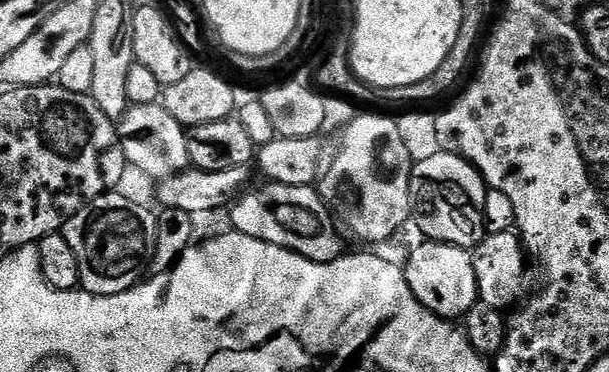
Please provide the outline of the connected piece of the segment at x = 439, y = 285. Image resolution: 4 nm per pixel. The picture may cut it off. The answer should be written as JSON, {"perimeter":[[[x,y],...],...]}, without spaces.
{"perimeter":[[[426,239],[421,247],[412,252],[410,261],[403,268],[403,276],[407,279],[415,299],[419,299],[419,303],[437,317],[464,318],[468,309],[479,300],[472,252],[460,249],[458,245]]]}

